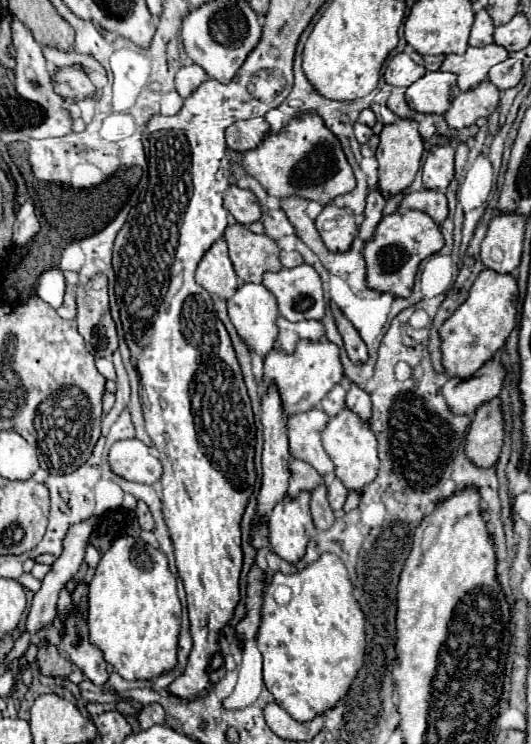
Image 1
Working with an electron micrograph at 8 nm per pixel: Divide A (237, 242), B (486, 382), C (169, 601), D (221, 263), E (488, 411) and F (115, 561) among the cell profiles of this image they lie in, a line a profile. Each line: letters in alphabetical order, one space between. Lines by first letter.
A
B
C F
D
E

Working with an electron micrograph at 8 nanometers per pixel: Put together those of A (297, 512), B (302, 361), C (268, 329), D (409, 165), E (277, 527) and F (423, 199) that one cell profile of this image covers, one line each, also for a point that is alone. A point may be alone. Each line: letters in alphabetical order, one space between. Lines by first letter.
A E
B
C
D
F

